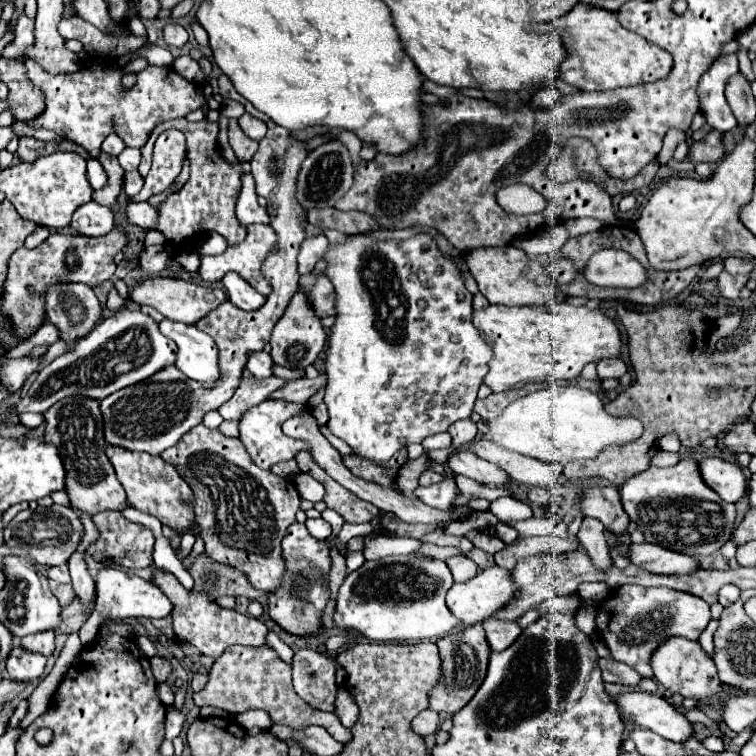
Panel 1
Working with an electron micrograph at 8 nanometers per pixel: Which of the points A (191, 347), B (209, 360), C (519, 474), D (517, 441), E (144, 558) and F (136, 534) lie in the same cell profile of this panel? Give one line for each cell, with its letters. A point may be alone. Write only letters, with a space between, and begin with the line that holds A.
A B
C
D
E F

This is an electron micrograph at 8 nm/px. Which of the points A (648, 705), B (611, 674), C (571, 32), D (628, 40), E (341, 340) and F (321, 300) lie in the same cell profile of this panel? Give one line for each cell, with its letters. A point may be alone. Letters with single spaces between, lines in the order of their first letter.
A
B
C D
E
F

